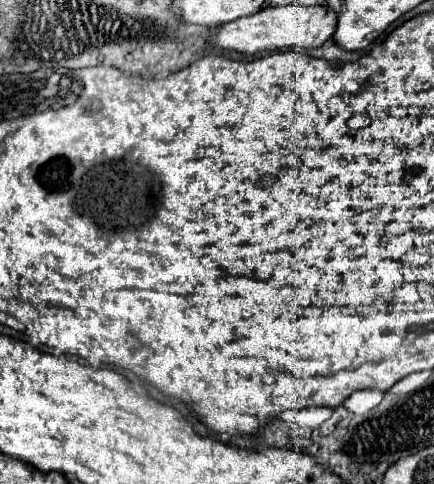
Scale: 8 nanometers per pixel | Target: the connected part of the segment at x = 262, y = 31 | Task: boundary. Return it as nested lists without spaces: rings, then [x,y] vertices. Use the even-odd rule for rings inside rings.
[[[326,5],[264,7],[260,13],[218,27],[218,31],[214,31],[214,43],[222,49],[234,49],[248,55],[281,49],[308,50],[312,47],[322,47],[326,41],[332,41],[334,31],[336,31],[336,13]]]

